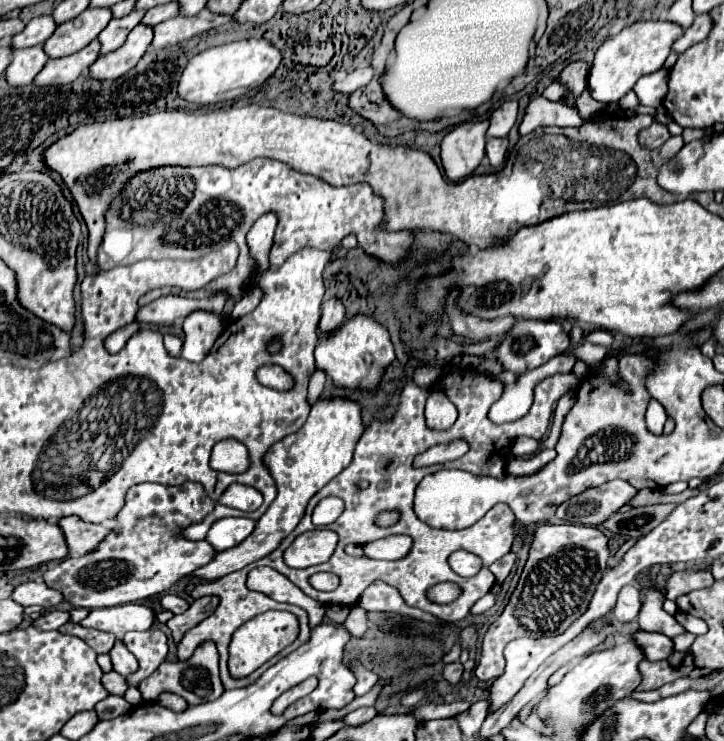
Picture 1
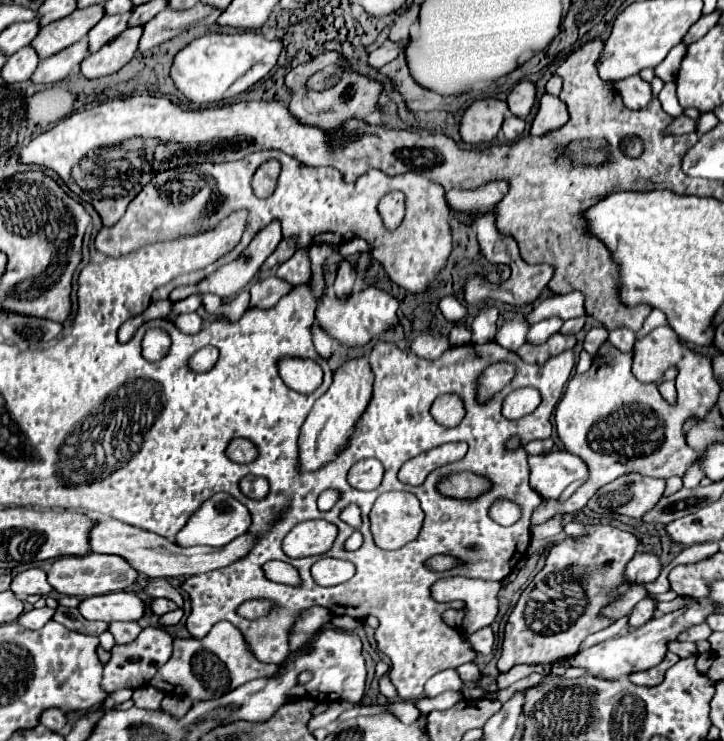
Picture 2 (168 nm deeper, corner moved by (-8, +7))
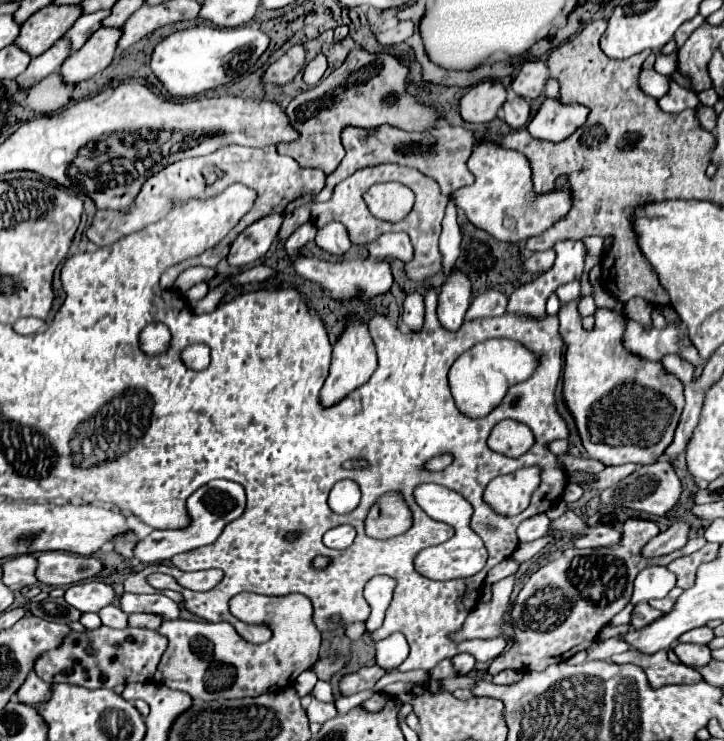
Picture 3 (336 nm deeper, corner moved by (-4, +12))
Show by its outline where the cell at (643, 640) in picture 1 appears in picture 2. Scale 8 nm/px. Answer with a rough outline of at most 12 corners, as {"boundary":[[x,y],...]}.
{"boundary":[[671,641],[671,653],[679,657],[697,655],[691,641]]}

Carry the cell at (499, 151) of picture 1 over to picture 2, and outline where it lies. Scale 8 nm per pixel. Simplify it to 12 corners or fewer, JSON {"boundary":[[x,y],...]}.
{"boundary":[[511,115],[503,121],[507,141],[517,139],[525,129],[521,117]]}

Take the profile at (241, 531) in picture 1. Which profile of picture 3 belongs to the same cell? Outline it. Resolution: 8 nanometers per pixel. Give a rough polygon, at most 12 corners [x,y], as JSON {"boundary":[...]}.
{"boundary":[[211,480],[187,500],[187,528],[153,530],[135,558],[151,564],[213,544],[245,512],[237,482]]}

